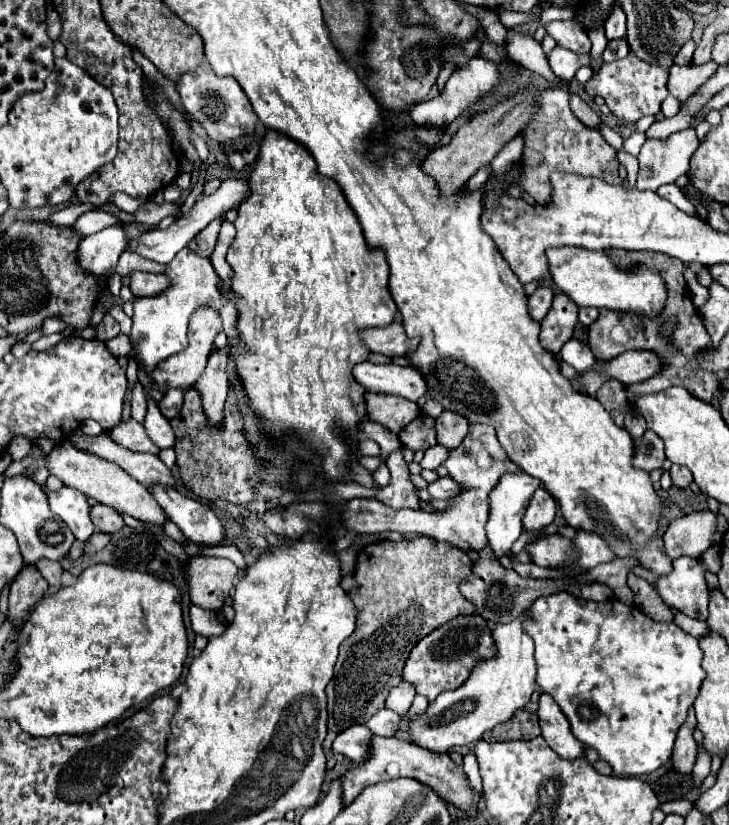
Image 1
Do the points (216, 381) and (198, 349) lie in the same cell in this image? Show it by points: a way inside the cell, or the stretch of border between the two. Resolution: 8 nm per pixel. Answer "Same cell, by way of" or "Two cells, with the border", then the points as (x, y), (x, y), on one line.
Two cells, with the border (193, 388), (194, 383), (198, 381), (200, 375), (202, 375), (203, 373), (203, 370), (206, 368), (210, 353), (215, 348)

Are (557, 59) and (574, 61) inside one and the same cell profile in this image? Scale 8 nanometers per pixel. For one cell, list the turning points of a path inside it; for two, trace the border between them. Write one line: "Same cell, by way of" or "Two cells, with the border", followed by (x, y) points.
Same cell, by way of (557, 56)

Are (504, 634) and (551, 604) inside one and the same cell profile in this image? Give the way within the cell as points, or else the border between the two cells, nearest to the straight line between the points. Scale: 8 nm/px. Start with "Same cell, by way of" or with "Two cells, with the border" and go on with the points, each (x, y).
Two cells, with the border (529, 610), (529, 619), (523, 622), (523, 630), (524, 633), (527, 633), (534, 640), (534, 659), (537, 665), (537, 688)

